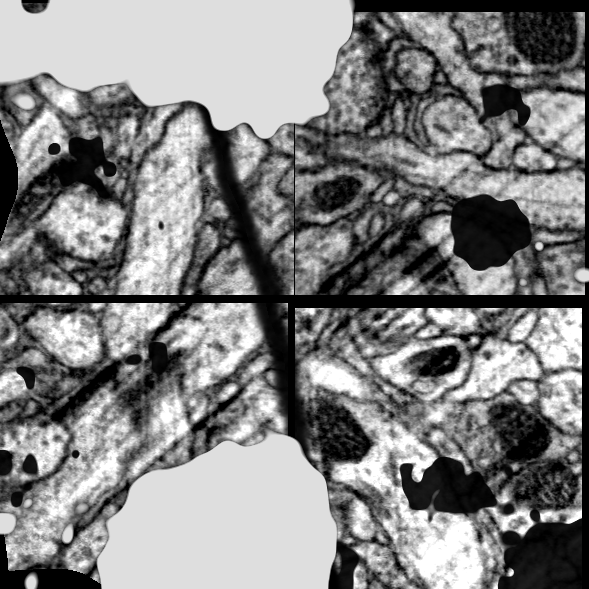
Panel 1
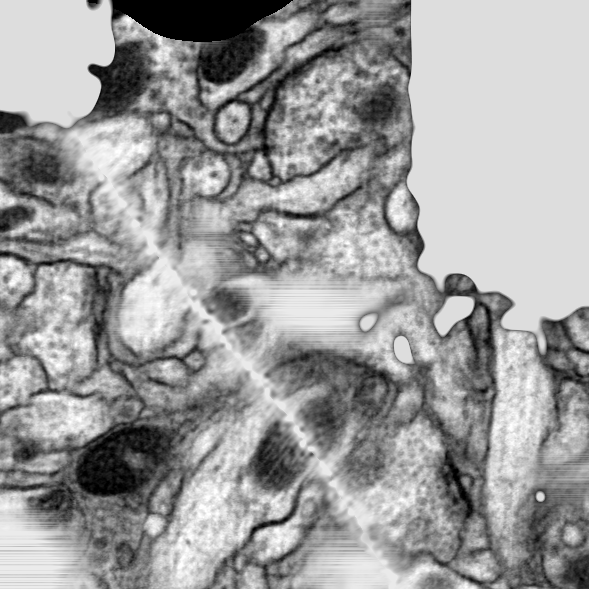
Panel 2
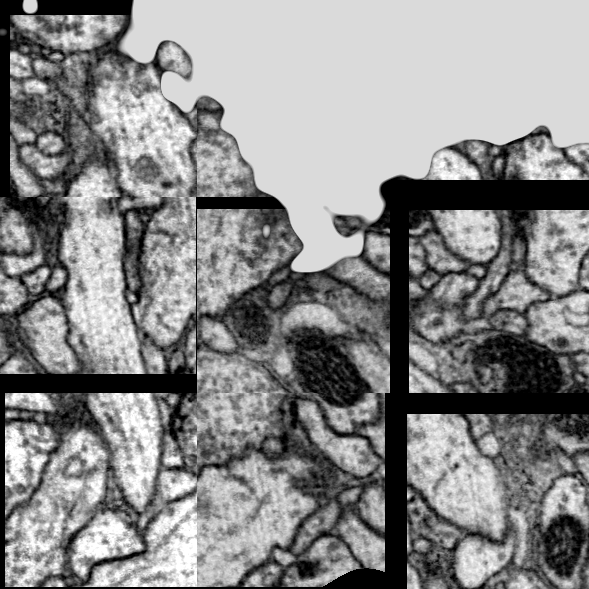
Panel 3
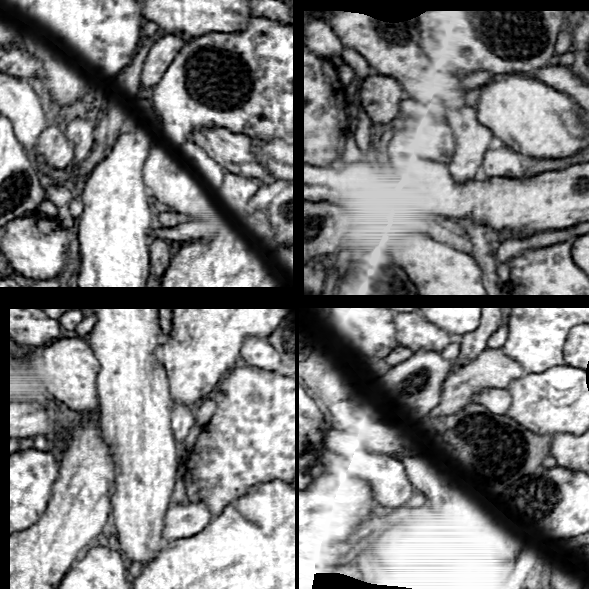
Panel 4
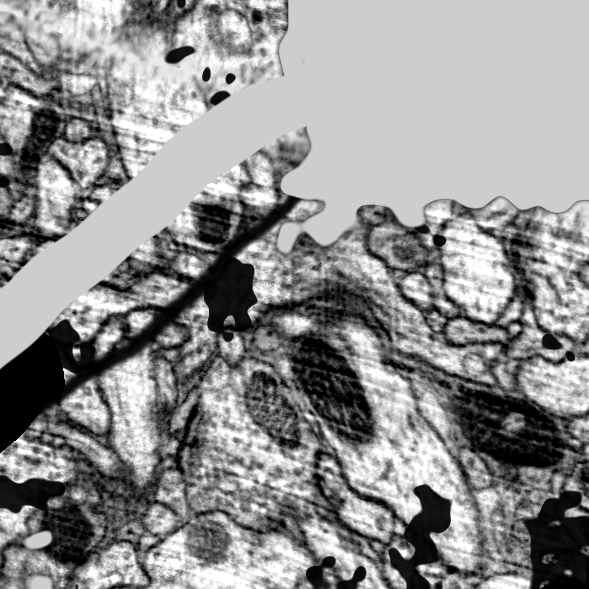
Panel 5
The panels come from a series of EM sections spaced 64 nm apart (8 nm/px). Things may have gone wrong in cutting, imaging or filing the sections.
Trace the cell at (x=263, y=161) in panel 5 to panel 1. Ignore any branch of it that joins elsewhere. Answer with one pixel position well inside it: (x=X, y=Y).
(x=244, y=152)

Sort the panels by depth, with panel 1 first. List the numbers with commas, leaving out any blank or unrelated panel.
1, 4, 3, 2, 5

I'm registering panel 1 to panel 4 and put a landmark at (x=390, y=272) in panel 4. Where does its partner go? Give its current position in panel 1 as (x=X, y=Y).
(x=424, y=251)

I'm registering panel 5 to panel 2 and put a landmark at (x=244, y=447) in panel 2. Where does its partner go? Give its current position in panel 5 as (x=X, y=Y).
(x=387, y=408)

